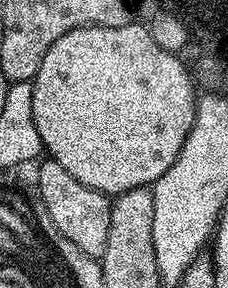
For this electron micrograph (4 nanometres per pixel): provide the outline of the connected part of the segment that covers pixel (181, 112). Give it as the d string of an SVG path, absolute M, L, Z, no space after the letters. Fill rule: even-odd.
M138 23L122 25L121 27L83 25L79 29L61 35L61 39L57 39L57 43L53 43L53 47L49 47L49 51L45 51L45 59L41 59L41 67L37 71L35 80L31 82L33 123L37 125L37 135L41 139L43 149L47 153L46 156L50 160L61 163L61 167L65 167L65 171L69 171L69 175L73 175L73 179L77 179L77 183L95 189L99 193L118 195L130 189L154 186L155 181L161 179L161 175L165 175L165 171L169 171L169 167L173 167L173 163L195 122L197 92L195 93L194 87L196 88L196 86L193 84L193 77L189 69L186 69L178 61L179 59L176 54L159 47L154 42L150 28L143 27L142 29Z

